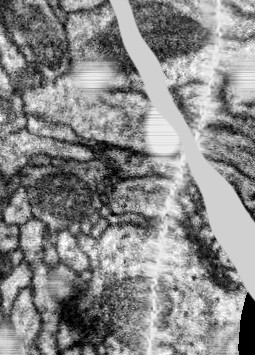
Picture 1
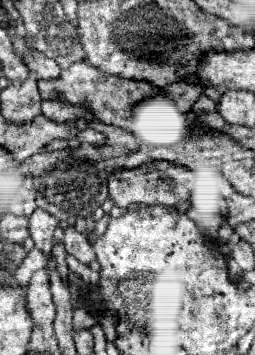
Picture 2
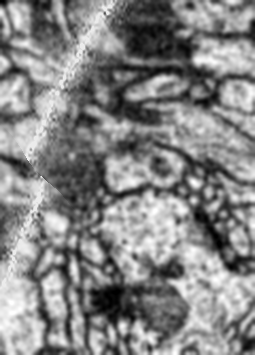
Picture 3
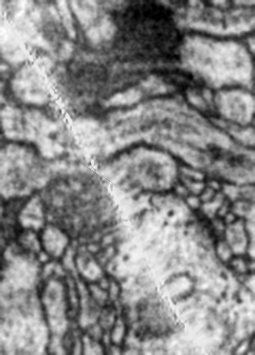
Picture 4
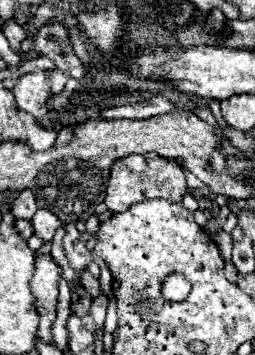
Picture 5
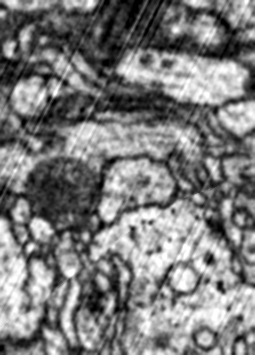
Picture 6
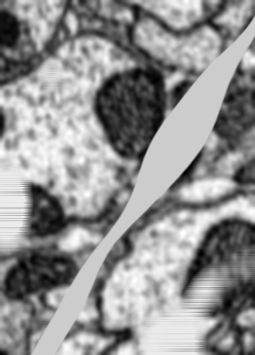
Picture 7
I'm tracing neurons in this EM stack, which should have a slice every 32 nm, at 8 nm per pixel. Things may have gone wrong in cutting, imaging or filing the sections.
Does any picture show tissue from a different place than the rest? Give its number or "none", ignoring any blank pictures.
7

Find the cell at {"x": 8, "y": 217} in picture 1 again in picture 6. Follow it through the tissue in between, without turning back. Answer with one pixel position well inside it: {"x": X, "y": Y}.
{"x": 21, "y": 213}

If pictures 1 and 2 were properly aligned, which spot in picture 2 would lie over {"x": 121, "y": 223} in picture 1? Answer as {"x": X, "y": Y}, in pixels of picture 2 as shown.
{"x": 127, "y": 213}

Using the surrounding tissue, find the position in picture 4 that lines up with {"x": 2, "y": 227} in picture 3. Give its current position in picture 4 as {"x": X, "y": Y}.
{"x": 2, "y": 222}

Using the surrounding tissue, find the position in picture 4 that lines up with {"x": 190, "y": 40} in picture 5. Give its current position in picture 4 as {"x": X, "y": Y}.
{"x": 184, "y": 22}

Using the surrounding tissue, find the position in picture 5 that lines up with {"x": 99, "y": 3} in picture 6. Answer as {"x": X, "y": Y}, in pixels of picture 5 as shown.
{"x": 104, "y": 0}

